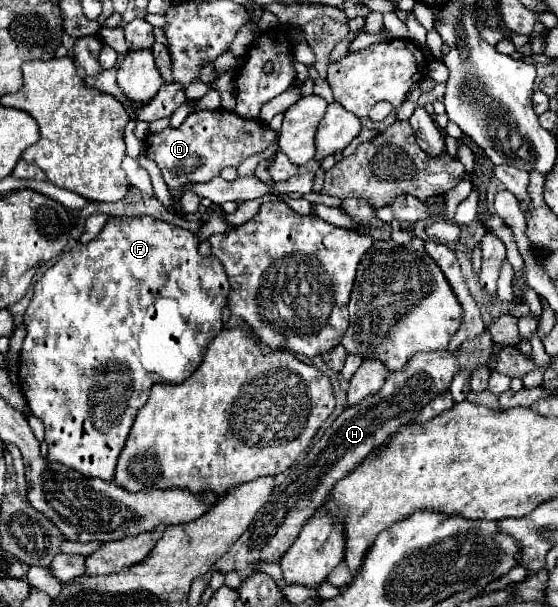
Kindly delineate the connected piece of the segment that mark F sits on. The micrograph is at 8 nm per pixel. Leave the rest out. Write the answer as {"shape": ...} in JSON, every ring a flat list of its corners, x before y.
{"shape":[[140,216,140,218,110,218,102,232,90,240,88,244,78,242,72,250,64,252,62,258,52,264,44,276,34,286,34,296,26,308,24,314,24,326,26,336,20,350,20,362,18,362,18,384,22,388,22,394,28,402,30,412,42,420,46,430,46,444,48,444,48,462,60,462,84,478,102,478,106,482,114,480,114,470,118,456,124,448,124,442,128,438,128,432,134,424,134,418,138,410,146,404,148,392,152,384,156,382,168,382,168,384,180,384,184,382,202,362,208,344,214,336,224,328,222,326,222,310,228,302,228,276,218,264,214,256,200,256,196,252,196,236,184,228,178,228,174,224,166,224,162,220,156,220,152,216]]}

